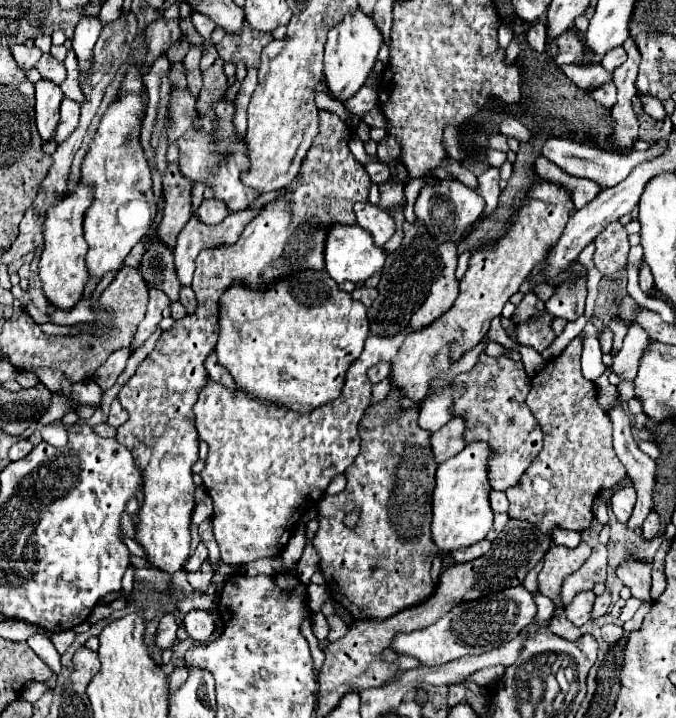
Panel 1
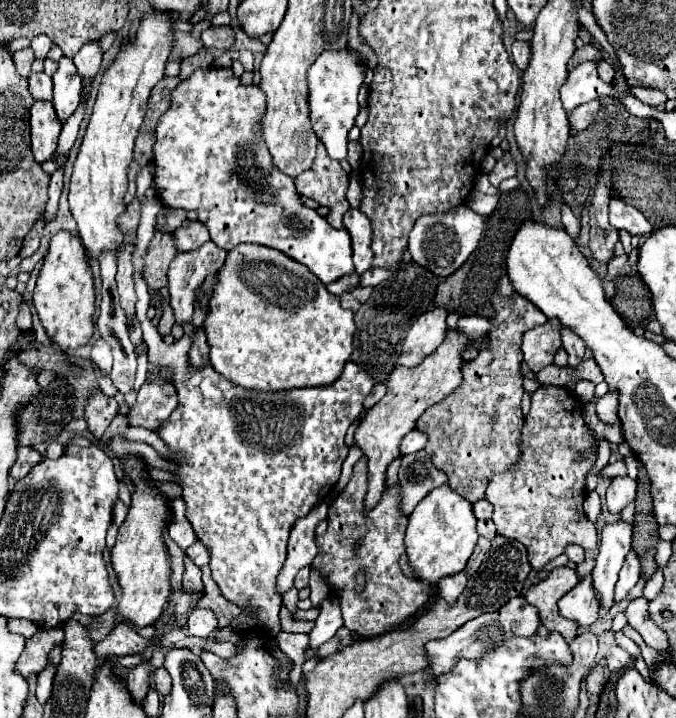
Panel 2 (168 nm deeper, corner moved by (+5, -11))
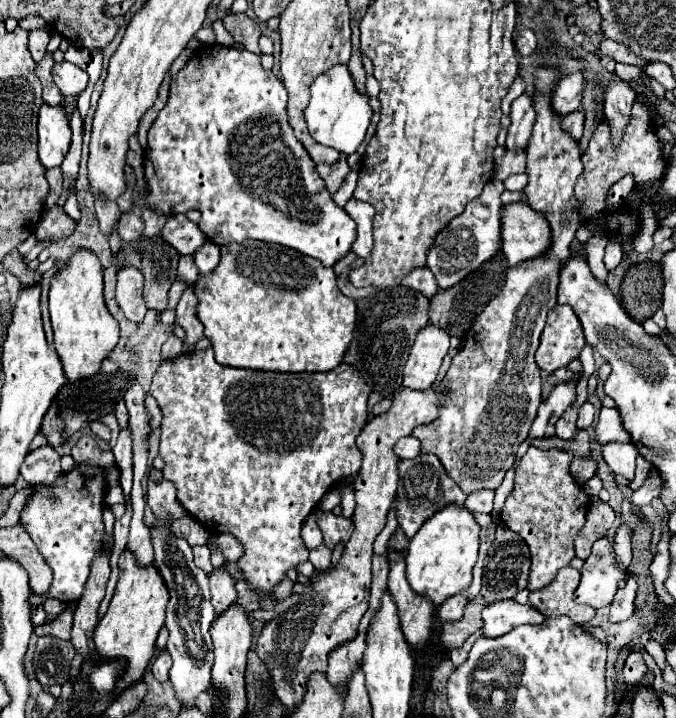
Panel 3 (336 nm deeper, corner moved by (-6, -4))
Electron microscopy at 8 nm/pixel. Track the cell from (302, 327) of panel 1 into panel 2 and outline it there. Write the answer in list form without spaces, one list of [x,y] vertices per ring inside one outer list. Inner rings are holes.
[[[239,244],[229,250],[223,268],[217,272],[203,330],[207,334],[207,344],[211,346],[211,366],[227,380],[259,390],[291,390],[301,386],[327,386],[337,380],[353,352],[355,324],[353,312],[343,310],[339,296],[327,292],[325,284],[305,266],[273,248]]]

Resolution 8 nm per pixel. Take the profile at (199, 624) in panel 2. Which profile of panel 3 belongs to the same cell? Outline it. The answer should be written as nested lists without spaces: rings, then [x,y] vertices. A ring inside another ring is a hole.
[[[224,567],[214,569],[210,573],[210,603],[214,605],[216,615],[220,615],[224,609],[228,609],[236,601],[236,589],[234,589],[234,579],[230,573],[224,571]]]

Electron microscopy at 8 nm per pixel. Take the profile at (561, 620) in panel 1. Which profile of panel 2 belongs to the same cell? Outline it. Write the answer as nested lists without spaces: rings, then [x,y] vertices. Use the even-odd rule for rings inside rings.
[[[561,566],[555,568],[547,580],[531,586],[525,594],[525,600],[537,608],[541,624],[545,624],[545,628],[549,630],[557,630],[561,632],[561,636],[565,636],[567,642],[573,642],[573,638],[577,636],[577,624],[573,620],[565,620],[559,610],[557,610],[557,602],[561,596],[565,596],[575,584],[579,582],[575,570]]]

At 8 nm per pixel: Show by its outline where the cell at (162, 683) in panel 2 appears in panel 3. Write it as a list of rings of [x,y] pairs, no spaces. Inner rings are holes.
[[[160,651],[152,663],[152,673],[158,681],[168,681],[170,667],[172,667],[172,659],[168,657],[168,651]]]

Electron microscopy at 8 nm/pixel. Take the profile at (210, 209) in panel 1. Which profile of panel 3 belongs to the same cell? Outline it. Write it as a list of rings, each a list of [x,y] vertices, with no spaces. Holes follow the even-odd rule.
[[[172,215],[160,235],[180,255],[192,255],[196,249],[200,249],[200,245],[206,243],[206,237],[204,233],[200,233],[200,227],[192,223],[186,215]]]

